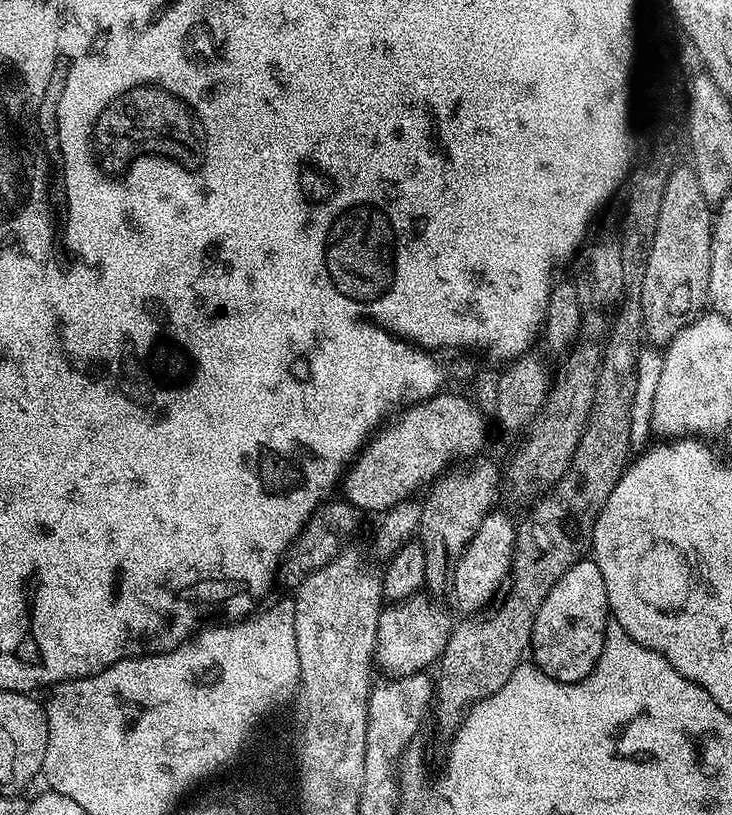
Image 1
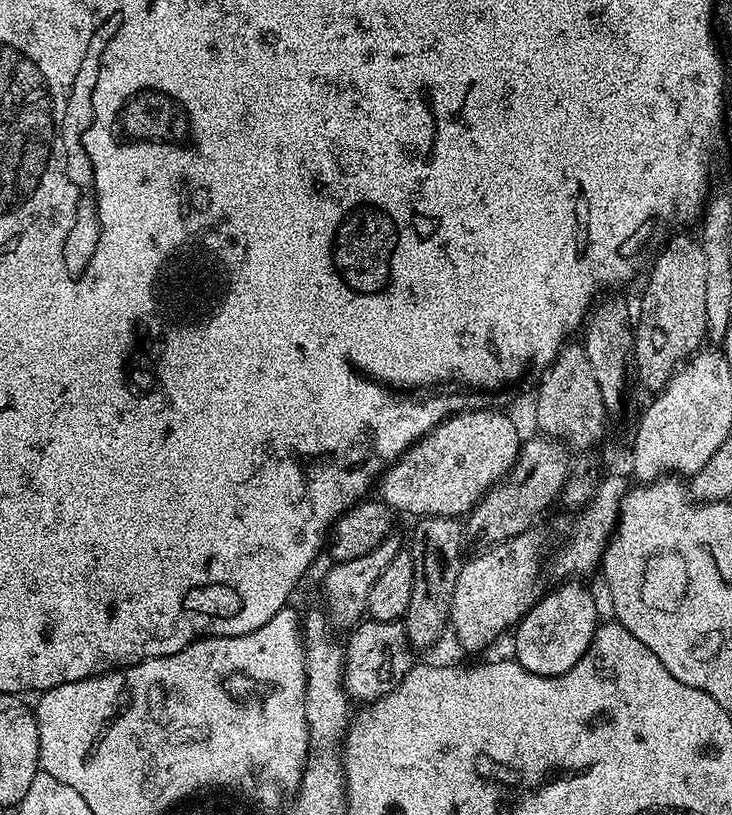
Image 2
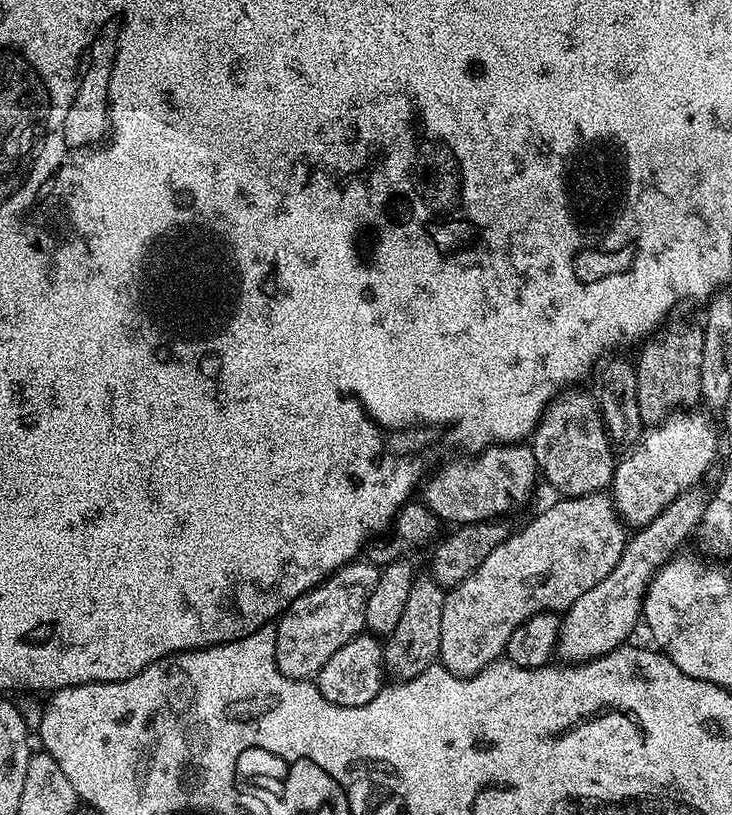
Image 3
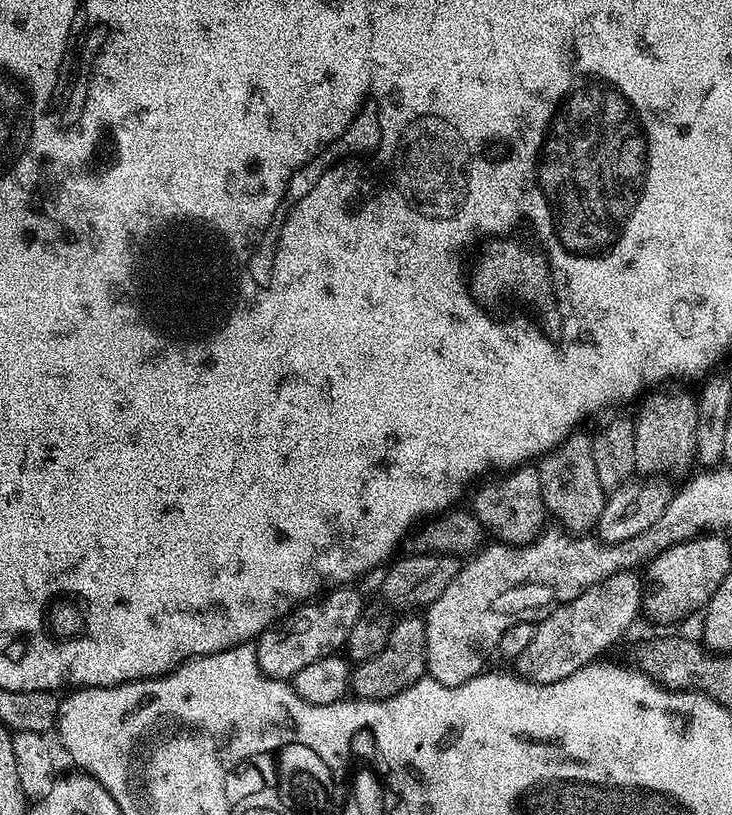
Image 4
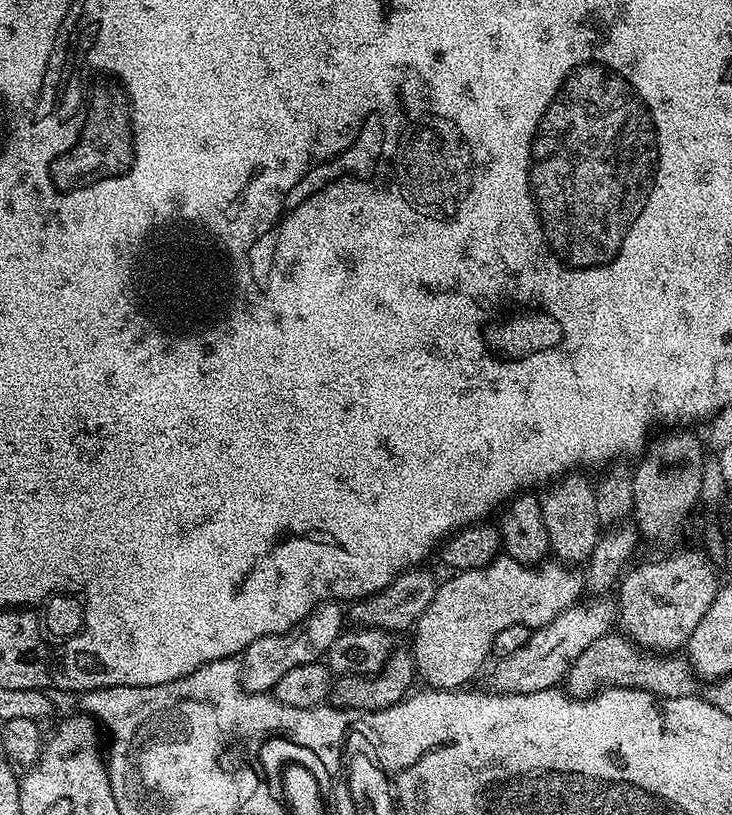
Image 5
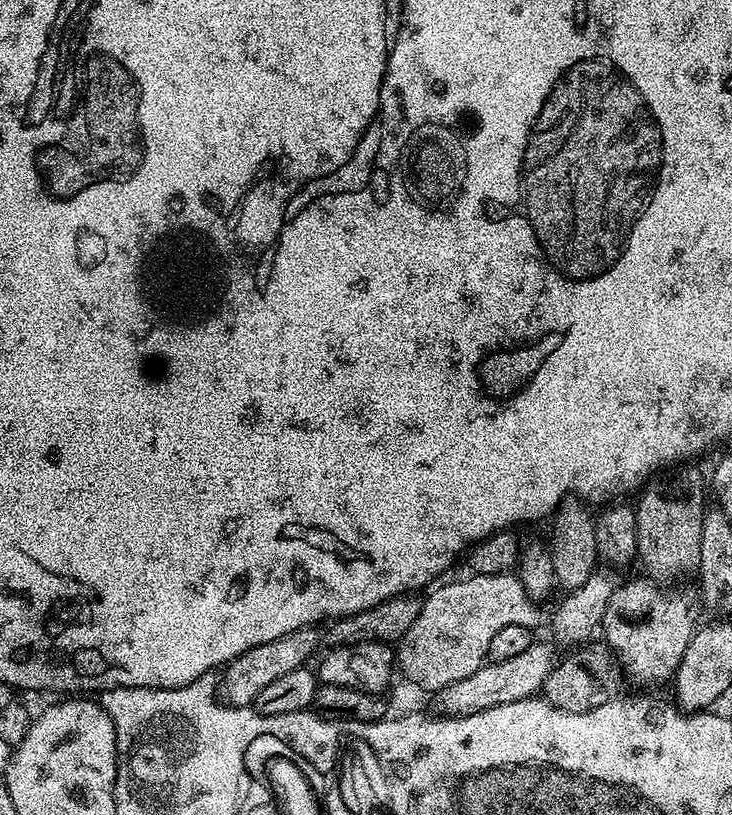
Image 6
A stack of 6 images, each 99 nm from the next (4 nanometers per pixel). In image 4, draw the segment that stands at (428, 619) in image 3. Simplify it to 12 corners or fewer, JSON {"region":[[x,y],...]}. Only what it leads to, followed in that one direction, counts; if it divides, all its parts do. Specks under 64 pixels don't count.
{"region":[[397,619],[386,646],[351,669],[361,700],[425,679],[423,619]]}

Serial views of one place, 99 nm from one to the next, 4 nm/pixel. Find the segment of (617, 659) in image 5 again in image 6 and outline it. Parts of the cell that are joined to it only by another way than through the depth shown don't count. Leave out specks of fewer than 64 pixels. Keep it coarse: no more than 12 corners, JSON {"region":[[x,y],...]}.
{"region":[[606,644],[569,651],[542,689],[553,708],[582,714],[621,695]]}

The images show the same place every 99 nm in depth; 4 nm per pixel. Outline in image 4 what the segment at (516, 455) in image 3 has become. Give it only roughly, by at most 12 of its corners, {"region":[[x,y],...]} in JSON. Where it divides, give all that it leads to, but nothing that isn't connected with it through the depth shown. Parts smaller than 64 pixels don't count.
{"region":[[520,466],[470,505],[501,544],[545,531],[539,471]]}

